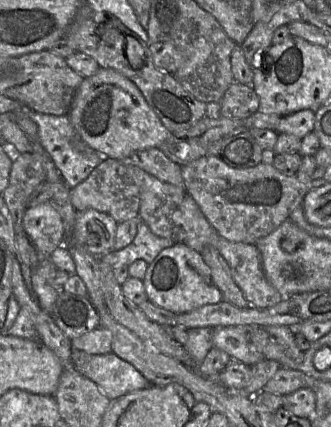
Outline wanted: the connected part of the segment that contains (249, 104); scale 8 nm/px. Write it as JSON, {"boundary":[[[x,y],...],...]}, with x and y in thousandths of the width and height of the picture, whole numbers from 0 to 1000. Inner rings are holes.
{"boundary":[[[704,192],[662,241],[659,269],[692,279],[740,279],[782,258],[782,227],[761,204]]]}

